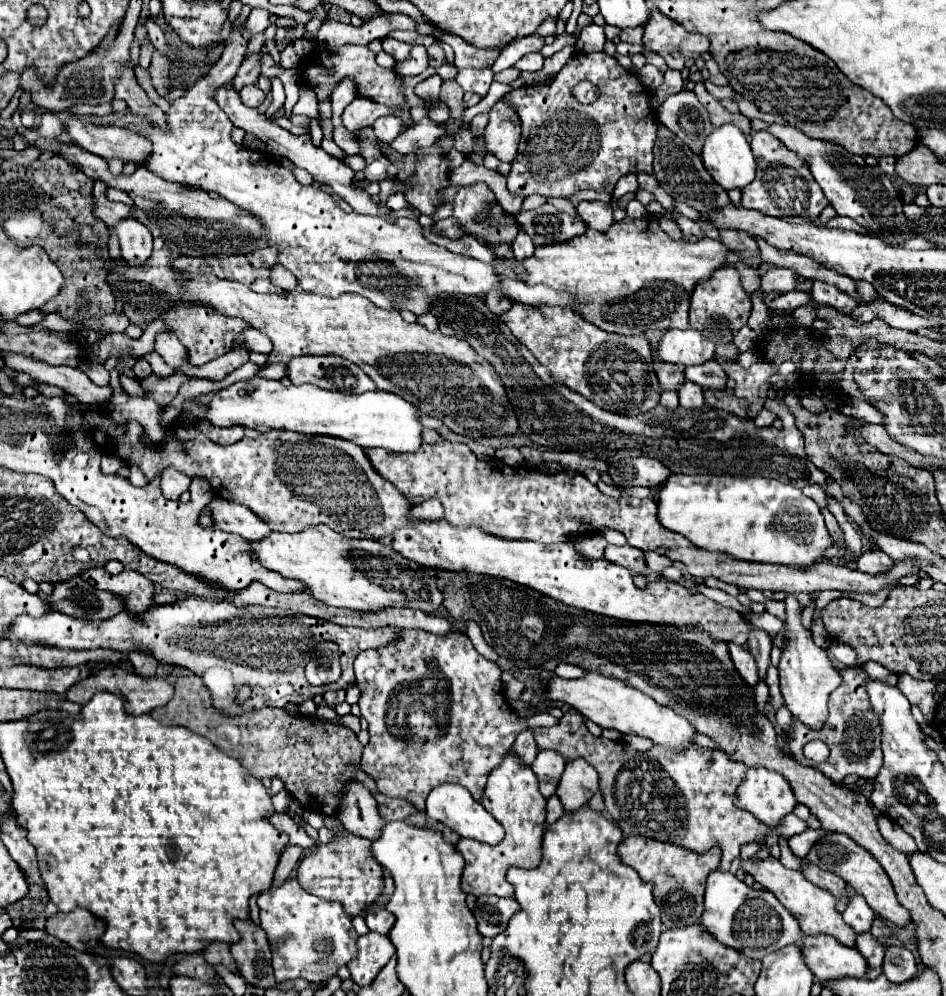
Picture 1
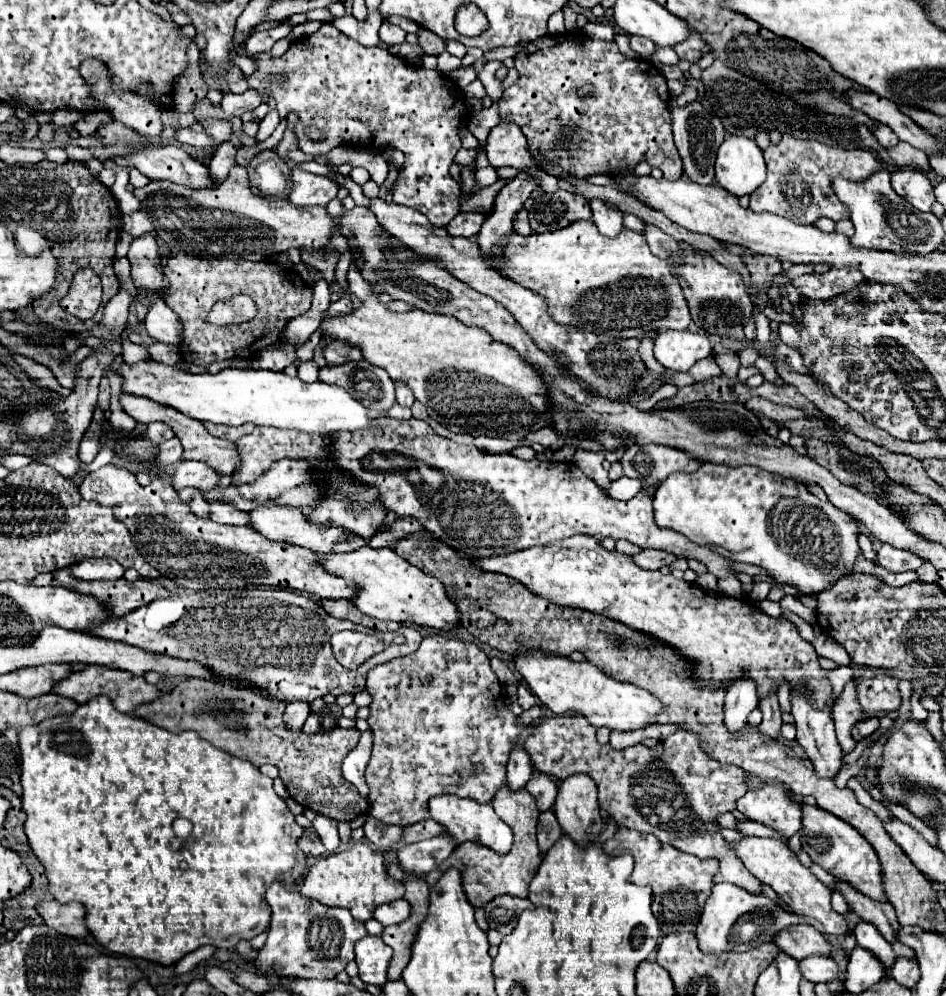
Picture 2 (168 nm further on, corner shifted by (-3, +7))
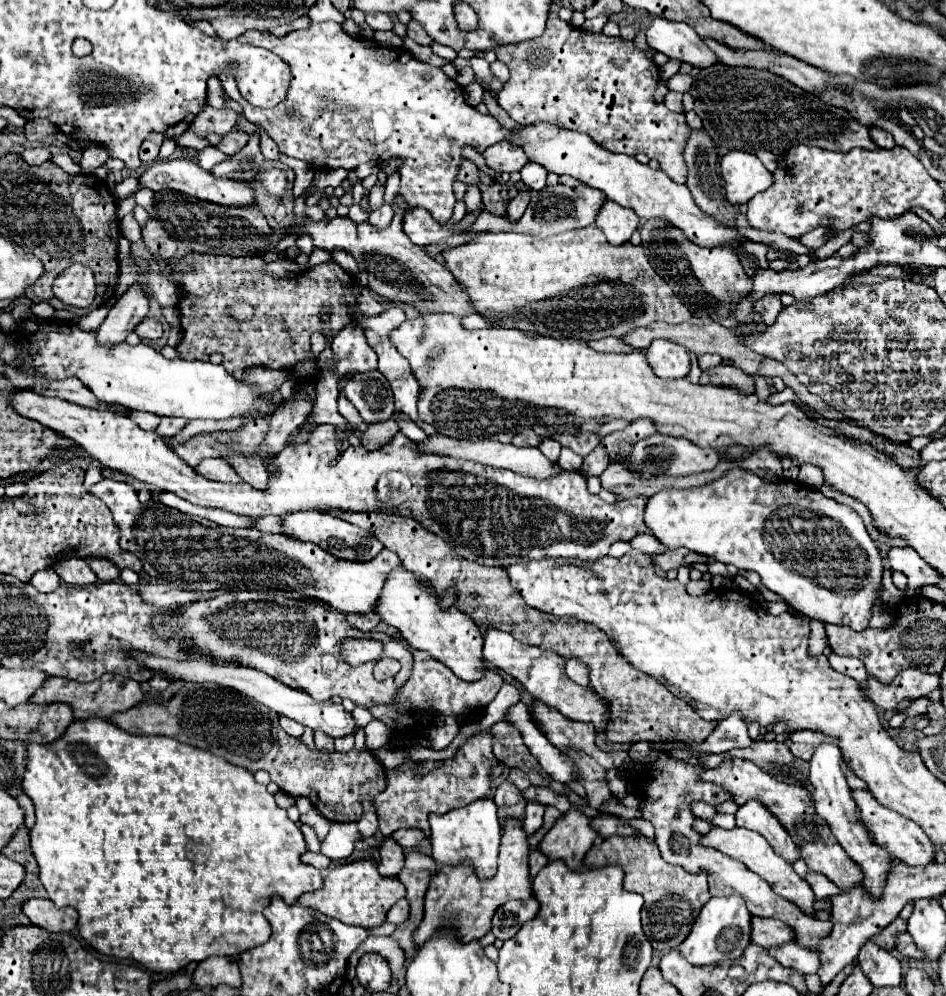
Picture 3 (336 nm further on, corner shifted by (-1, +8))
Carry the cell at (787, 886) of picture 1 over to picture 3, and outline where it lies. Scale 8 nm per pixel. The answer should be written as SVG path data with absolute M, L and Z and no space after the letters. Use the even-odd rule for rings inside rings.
M715 826L715 828L711 828L711 830L703 836L701 844L709 846L709 848L715 848L715 850L719 850L719 852L723 852L723 854L735 858L735 860L741 860L751 872L755 872L755 874L759 874L763 880L767 880L767 884L771 886L771 890L773 890L775 894L779 894L781 898L785 898L785 900L797 904L805 914L815 916L817 910L815 910L815 894L813 894L811 884L809 884L807 880L803 880L801 876L797 876L797 872L793 870L793 866L791 866L787 860L783 860L783 856L779 856L779 854L773 850L773 846L771 846L759 832L745 830L745 828L731 828L731 830L725 830L725 828L717 828L717 826Z

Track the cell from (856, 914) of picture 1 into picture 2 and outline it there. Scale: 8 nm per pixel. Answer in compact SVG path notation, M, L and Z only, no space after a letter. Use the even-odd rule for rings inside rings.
M861 921L857 927L855 927L855 937L857 937L857 945L867 949L869 953L873 953L881 965L885 969L889 969L893 963L895 963L895 953L893 953L893 947L891 943L887 943L881 933L875 929L875 925L867 923L867 921Z

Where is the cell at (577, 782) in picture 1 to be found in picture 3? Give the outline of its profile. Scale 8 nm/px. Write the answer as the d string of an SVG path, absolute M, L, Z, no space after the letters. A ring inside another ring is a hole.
M571 804L569 812L561 814L555 826L541 840L541 850L549 854L551 860L559 858L573 870L583 868L585 854L597 840L597 830L591 826L591 818L583 808Z

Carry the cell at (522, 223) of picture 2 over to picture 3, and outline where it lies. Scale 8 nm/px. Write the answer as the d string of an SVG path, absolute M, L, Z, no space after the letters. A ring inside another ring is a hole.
M517 182L517 192L513 194L513 198L507 204L507 218L511 222L519 220L527 208L527 204L529 204L529 192L523 188L523 182Z

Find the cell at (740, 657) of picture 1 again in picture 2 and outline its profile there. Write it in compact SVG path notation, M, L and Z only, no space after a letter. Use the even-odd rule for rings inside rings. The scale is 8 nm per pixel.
M737 679L729 685L725 697L725 725L729 733L739 733L747 725L749 713L757 707L757 689L749 679Z

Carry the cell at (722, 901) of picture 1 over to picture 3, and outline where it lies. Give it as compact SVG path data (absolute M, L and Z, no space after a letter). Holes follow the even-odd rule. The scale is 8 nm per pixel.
M723 896L711 898L701 908L689 936L679 946L679 950L691 964L705 966L737 960L749 944L751 944L751 912L747 910L745 900L741 896Z

